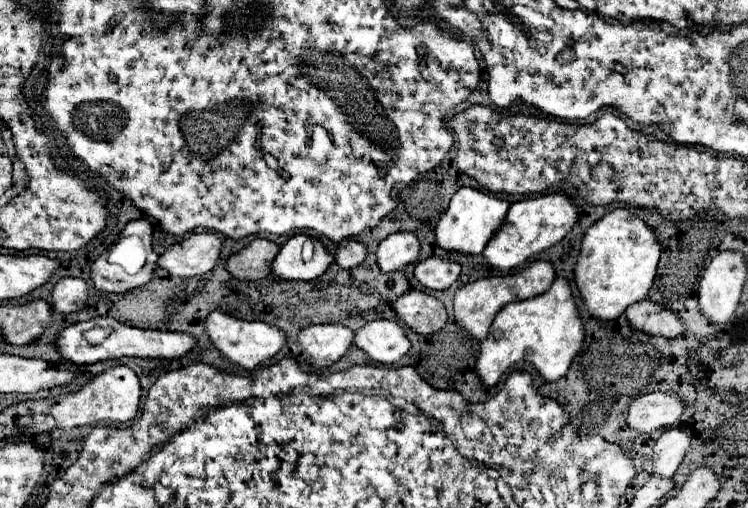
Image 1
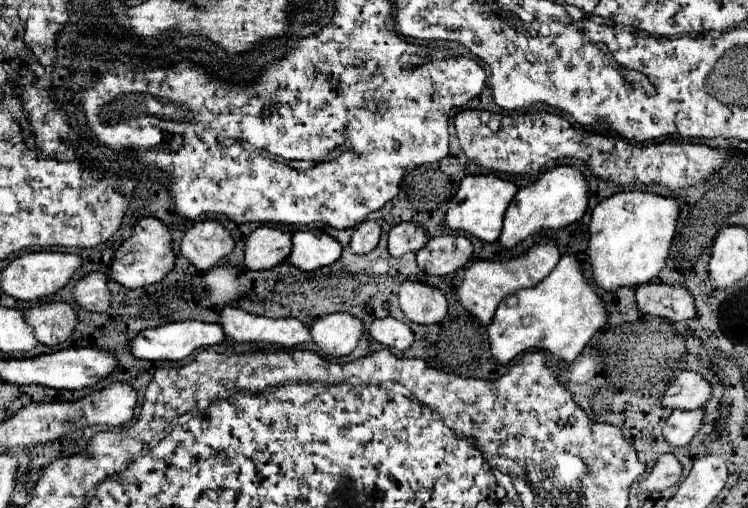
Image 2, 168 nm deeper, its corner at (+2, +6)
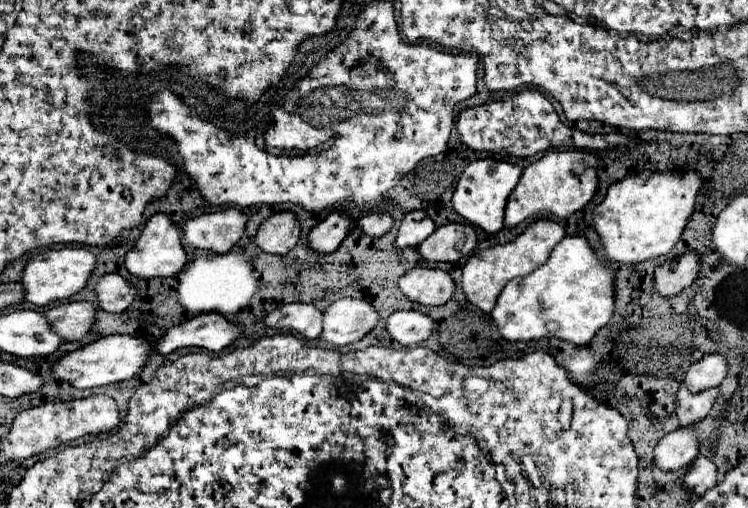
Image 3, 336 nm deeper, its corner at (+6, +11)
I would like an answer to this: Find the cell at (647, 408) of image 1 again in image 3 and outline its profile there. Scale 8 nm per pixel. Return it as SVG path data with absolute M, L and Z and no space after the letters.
M706 354L702 360L694 362L690 370L684 376L684 384L692 392L702 392L714 386L720 386L720 382L726 378L728 362L722 354Z

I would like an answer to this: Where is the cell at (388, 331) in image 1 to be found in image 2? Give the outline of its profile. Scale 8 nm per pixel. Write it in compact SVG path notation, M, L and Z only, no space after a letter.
M382 317L382 319L374 319L368 329L366 329L368 337L382 343L384 347L390 349L398 349L404 351L412 345L414 341L414 333L410 331L410 327L394 317Z

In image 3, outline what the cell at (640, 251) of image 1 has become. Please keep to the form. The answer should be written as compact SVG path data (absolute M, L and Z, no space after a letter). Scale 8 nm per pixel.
M642 170L614 182L608 188L606 198L594 208L594 228L602 238L604 254L614 262L624 264L638 264L648 258L668 254L680 240L690 216L694 214L700 188L702 176L694 170Z

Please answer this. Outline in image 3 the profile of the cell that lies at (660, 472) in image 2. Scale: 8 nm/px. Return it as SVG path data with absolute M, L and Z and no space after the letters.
M696 424L668 432L654 450L654 464L660 470L678 470L688 466L698 456Z

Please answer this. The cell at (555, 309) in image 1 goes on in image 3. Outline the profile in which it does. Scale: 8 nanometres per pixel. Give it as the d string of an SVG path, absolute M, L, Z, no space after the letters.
M564 236L538 270L504 286L492 318L508 342L556 336L576 346L586 346L614 314L614 282L614 270L602 264L584 236Z

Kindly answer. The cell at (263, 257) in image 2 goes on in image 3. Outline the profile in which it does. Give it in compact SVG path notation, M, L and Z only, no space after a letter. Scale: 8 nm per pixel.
M278 212L270 216L266 222L262 222L256 234L256 244L264 252L286 254L296 246L300 232L302 232L302 226L294 212Z

